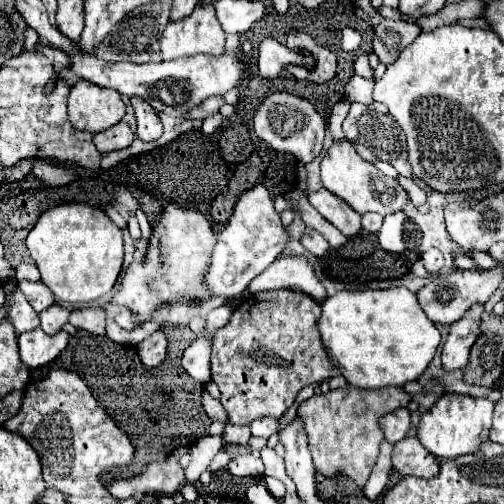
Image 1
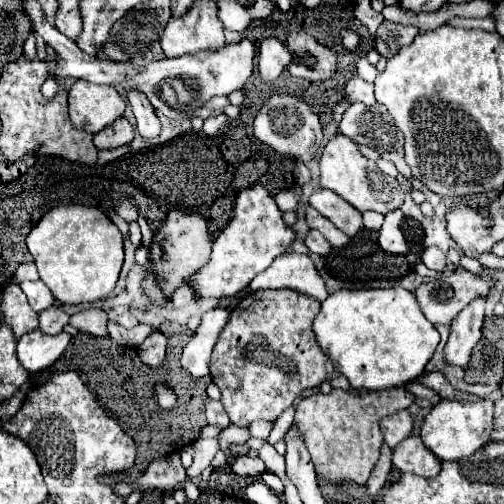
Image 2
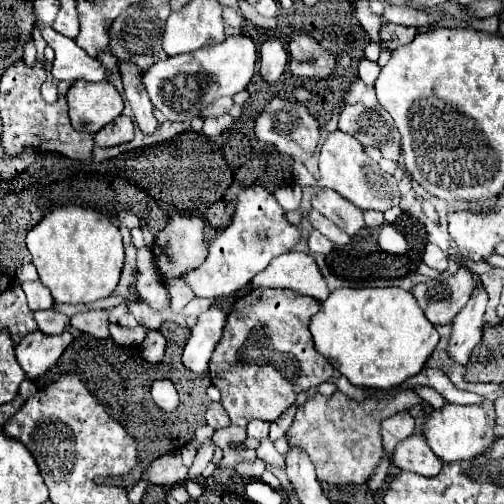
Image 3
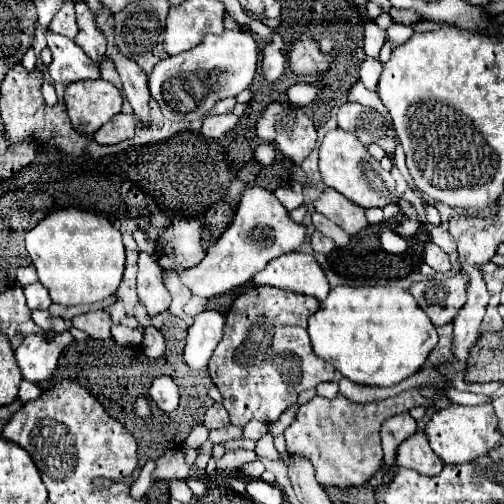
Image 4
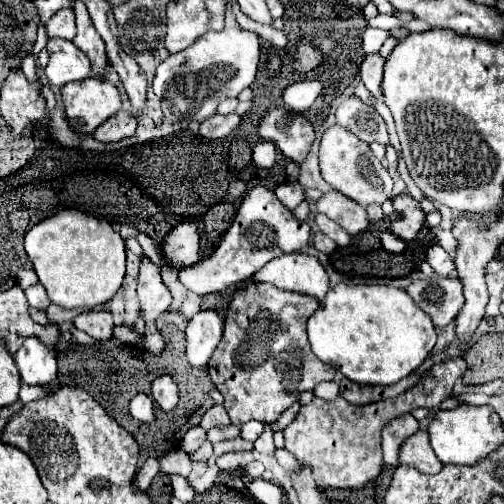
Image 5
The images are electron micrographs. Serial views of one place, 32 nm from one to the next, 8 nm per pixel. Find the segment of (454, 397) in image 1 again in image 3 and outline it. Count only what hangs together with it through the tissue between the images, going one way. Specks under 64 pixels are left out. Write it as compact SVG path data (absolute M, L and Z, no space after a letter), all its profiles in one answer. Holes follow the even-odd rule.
M490 400L473 405L446 404L444 408L434 410L430 414L422 434L432 452L442 462L450 464L450 462L464 462L470 460L472 456L480 456L480 452L486 452L498 440L494 436L494 426L496 426L496 416Z

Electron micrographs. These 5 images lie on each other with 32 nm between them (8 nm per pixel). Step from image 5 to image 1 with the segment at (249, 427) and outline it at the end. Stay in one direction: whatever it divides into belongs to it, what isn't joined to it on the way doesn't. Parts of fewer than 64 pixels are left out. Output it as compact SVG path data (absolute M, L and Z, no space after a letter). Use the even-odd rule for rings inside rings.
M260 418L260 420L254 420L250 424L250 430L252 430L252 436L260 436L260 438L270 438L278 428L278 420L276 418Z

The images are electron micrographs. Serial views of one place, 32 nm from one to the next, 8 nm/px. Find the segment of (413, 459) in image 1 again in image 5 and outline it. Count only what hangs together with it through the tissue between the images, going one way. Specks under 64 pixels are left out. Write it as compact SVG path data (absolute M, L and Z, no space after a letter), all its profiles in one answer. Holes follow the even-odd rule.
M418 430L404 442L400 448L400 462L414 466L422 474L438 474L442 470L442 462L432 452L426 430Z

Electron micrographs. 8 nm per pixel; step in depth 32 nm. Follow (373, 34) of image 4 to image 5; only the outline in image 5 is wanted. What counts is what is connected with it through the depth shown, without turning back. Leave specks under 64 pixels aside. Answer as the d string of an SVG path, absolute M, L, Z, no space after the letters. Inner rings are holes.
M366 28L364 30L364 52L366 54L372 54L372 52L378 52L380 46L386 42L386 38L390 36L388 30L378 30L378 28Z

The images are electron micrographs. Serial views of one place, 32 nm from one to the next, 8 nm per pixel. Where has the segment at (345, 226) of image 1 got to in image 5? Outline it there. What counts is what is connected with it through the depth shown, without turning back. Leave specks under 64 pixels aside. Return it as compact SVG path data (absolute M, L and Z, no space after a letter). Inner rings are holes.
M332 190L328 194L324 194L318 200L318 212L326 214L328 218L332 218L336 224L340 224L350 236L356 236L358 232L362 232L370 220L366 214L366 208L356 204L354 200L348 200L348 196Z

